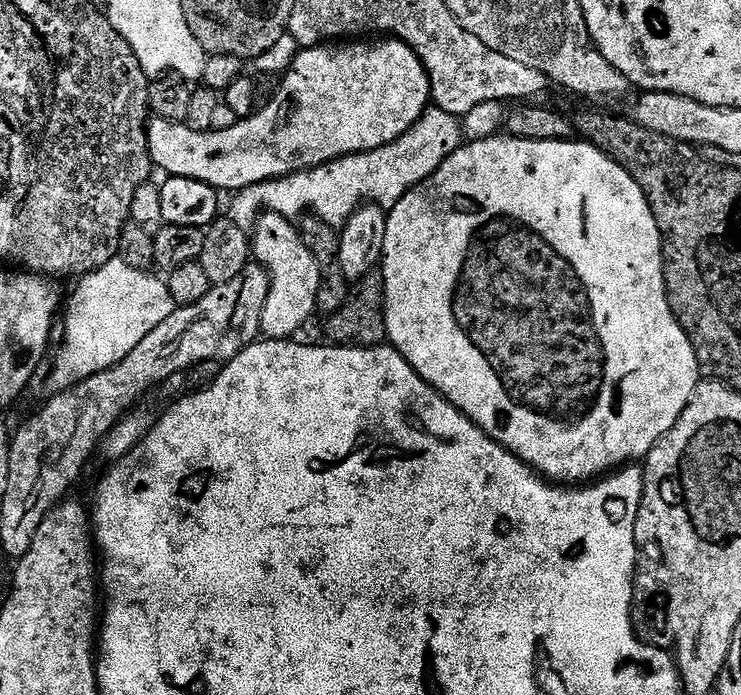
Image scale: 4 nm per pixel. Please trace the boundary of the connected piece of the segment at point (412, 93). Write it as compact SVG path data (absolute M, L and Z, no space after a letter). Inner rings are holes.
M376 38L371 42L325 42L312 48L300 48L297 53L288 73L283 73L277 92L251 116L237 120L230 130L195 132L186 122L153 119L148 125L148 153L153 165L168 176L194 178L206 182L211 188L235 194L252 184L305 172L307 168L328 164L340 156L378 150L402 138L402 134L406 134L406 130L410 130L430 106L432 87L418 54L409 44L395 38Z

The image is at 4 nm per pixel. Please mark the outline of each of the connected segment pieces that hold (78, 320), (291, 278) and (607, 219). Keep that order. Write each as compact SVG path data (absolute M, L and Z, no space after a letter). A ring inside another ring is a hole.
M119 258L106 262L98 270L89 272L79 277L80 285L72 292L72 297L67 297L66 308L68 304L68 313L63 313L62 324L64 320L64 341L60 344L60 349L56 352L56 361L52 364L52 373L48 376L48 392L55 394L65 392L67 388L73 388L78 382L122 362L154 326L166 322L170 314L177 309L174 298L170 298L170 290L163 279L151 276L151 271L143 268L130 266Z
M264 212L261 215L250 240L253 245L264 244L262 263L272 278L270 292L266 294L266 306L262 306L260 331L269 340L295 337L295 332L318 312L318 262L314 254L310 254L299 227L289 217L279 216L277 212Z
M507 134L493 136L491 140L473 140L465 143L430 178L426 178L418 186L410 189L388 212L386 222L386 238L384 239L384 255L382 271L384 274L384 321L388 331L387 343L410 362L410 366L436 392L441 392L453 406L466 418L470 418L487 436L494 438L506 450L513 452L524 464L529 464L533 472L539 474L545 481L555 482L561 486L576 486L581 482L592 482L603 478L633 462L640 462L647 457L648 452L664 435L678 422L682 410L690 402L694 390L700 385L702 373L700 363L696 361L694 346L690 338L682 330L682 326L674 318L670 310L668 293L662 290L662 241L660 231L654 226L652 211L644 191L630 178L628 171L618 162L614 162L606 154L602 154L593 144L571 140L517 140Z

